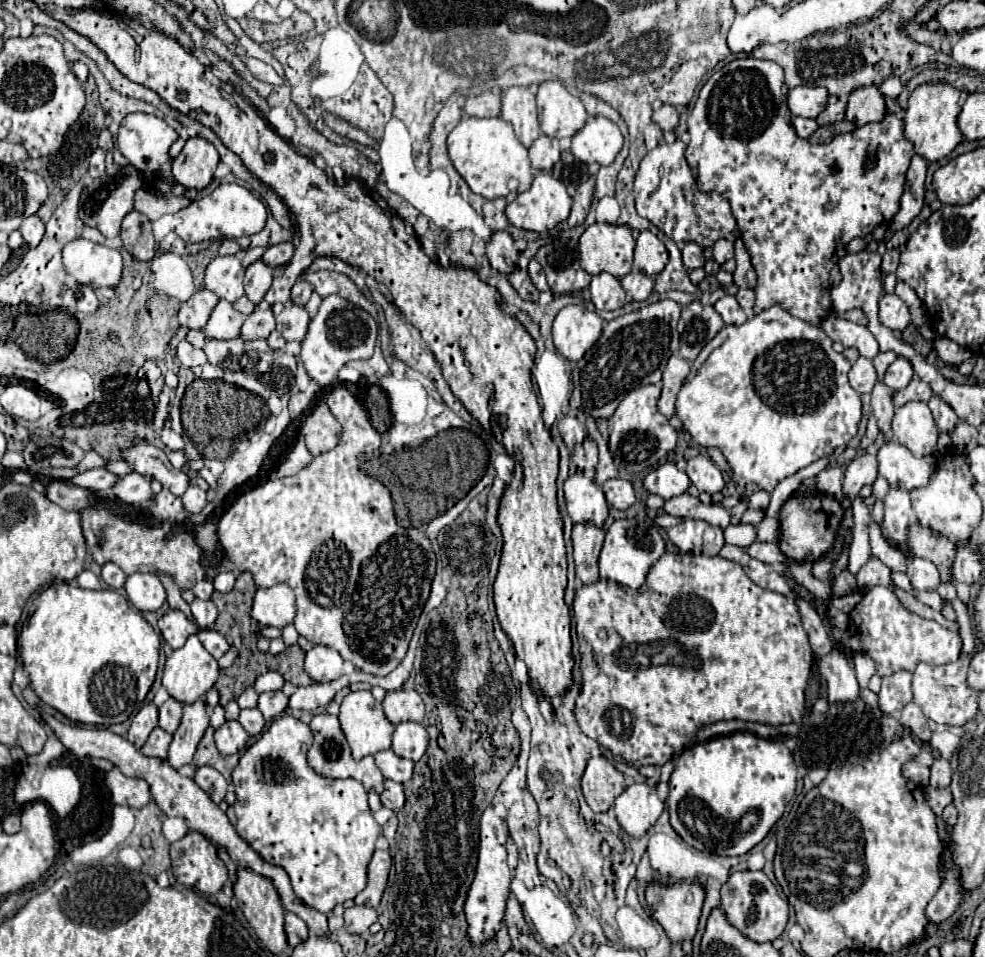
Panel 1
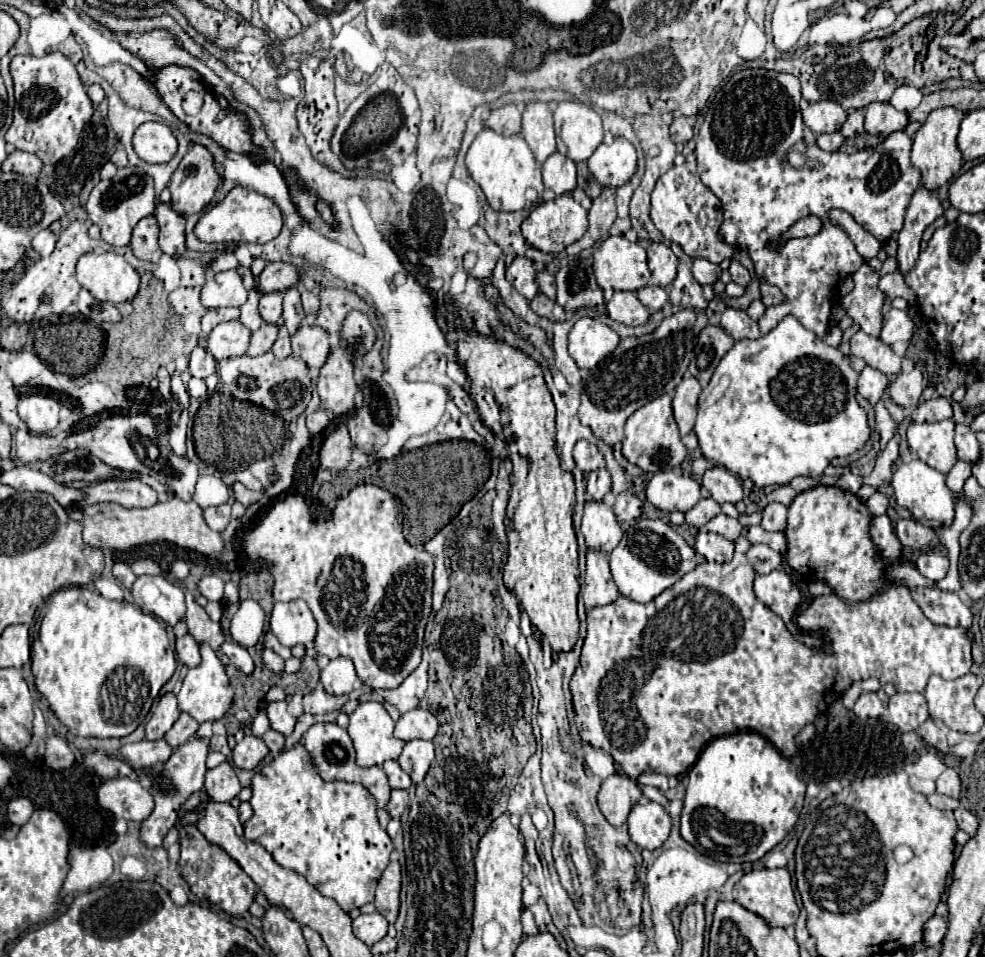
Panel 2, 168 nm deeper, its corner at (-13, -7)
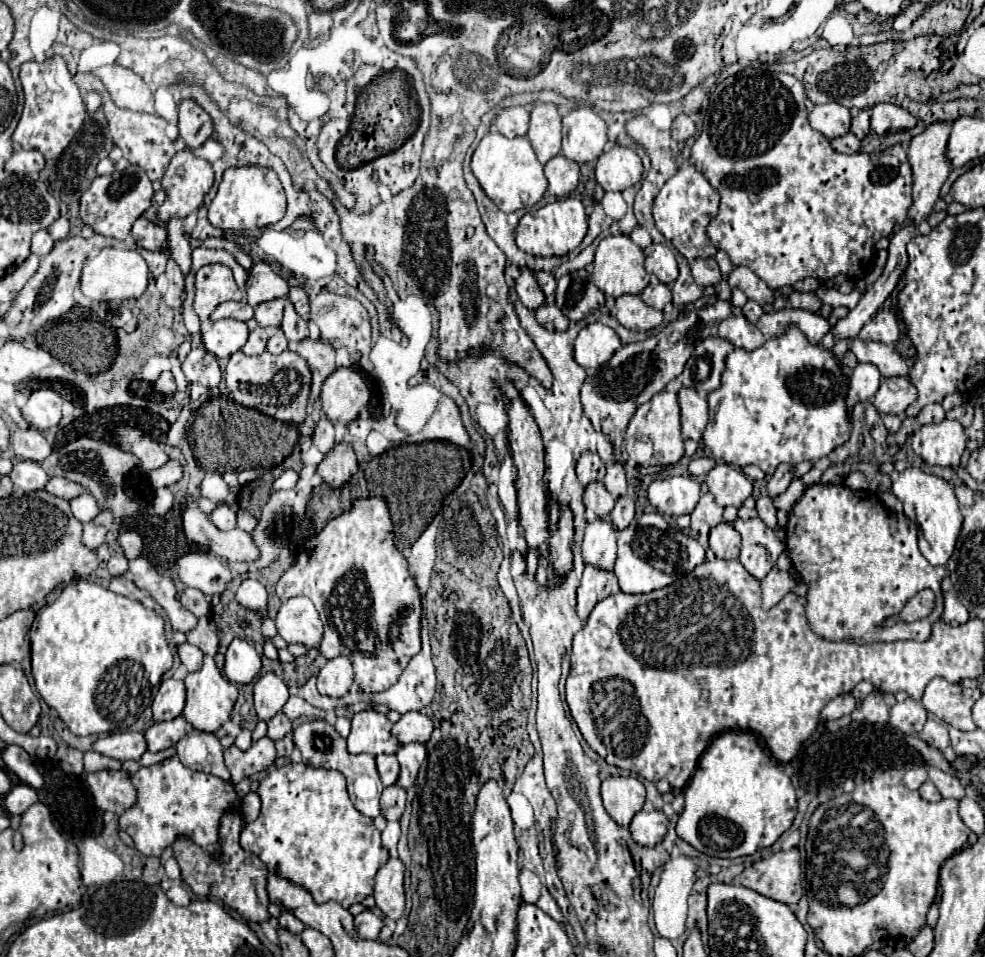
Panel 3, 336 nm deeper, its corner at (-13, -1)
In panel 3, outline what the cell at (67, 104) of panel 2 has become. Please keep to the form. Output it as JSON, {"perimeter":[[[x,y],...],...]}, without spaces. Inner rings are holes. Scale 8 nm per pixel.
{"perimeter":[[[54,55],[42,63],[22,63],[20,83],[24,89],[24,111],[16,131],[12,133],[12,141],[18,143],[22,149],[40,151],[46,159],[62,155],[78,133],[82,121],[86,119],[84,99],[66,67],[66,61],[60,55]]]}

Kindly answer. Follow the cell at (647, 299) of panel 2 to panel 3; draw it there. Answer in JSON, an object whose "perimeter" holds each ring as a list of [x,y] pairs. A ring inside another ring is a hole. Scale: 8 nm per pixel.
{"perimeter":[[[652,279],[652,283],[640,293],[640,297],[642,297],[642,301],[644,301],[646,305],[650,305],[650,307],[654,307],[654,309],[660,309],[660,311],[664,309],[666,303],[672,301],[670,287],[664,285],[664,283],[660,283],[658,279]]]}

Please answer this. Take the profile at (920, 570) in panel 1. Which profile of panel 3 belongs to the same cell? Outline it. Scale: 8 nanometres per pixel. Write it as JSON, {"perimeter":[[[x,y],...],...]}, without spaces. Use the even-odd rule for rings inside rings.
{"perimeter":[[[908,467],[894,481],[892,493],[902,501],[906,517],[918,525],[918,529],[920,529],[918,546],[922,555],[928,559],[928,563],[946,565],[950,555],[954,553],[956,537],[958,537],[960,525],[962,525],[962,517],[960,517],[960,509],[958,509],[958,501],[956,501],[952,485],[946,483],[938,475]]]}

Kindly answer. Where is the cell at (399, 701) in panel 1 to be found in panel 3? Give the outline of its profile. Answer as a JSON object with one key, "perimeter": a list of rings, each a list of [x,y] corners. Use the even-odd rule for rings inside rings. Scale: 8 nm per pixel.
{"perimeter":[[[410,711],[392,727],[392,735],[402,743],[426,743],[434,731],[432,719],[422,711]]]}

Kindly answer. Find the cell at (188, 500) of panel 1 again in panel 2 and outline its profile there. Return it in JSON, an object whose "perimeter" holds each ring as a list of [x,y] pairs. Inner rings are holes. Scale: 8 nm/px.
{"perimeter":[[[224,503],[224,505],[218,505],[218,507],[208,507],[204,509],[204,519],[208,523],[208,527],[212,527],[214,531],[224,531],[230,523],[230,505]]]}

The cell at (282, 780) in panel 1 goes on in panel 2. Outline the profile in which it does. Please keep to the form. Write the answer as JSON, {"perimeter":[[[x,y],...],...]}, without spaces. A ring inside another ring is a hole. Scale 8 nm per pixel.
{"perimeter":[[[298,743],[254,775],[250,803],[254,815],[244,823],[244,837],[262,845],[278,865],[304,875],[344,911],[374,901],[376,883],[390,863],[392,841],[378,825],[376,803],[362,785],[322,781]]]}

